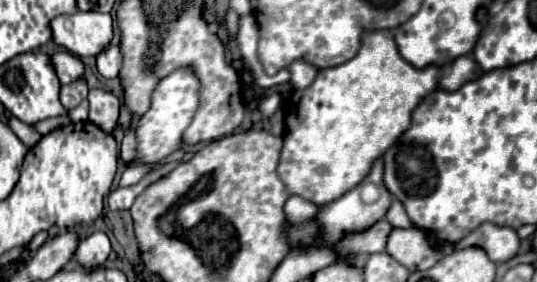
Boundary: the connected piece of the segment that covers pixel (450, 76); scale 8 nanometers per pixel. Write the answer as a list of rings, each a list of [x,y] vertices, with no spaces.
[[[461,56],[455,62],[447,64],[441,68],[441,78],[439,78],[439,88],[453,92],[455,86],[463,86],[465,82],[477,80],[481,76],[481,68],[475,64],[471,56]]]

